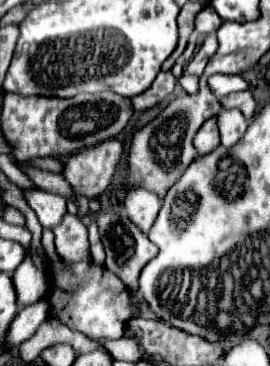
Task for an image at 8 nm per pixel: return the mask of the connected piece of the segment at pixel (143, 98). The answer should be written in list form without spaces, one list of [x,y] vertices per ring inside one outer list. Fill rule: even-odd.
[[[160,72],[156,76],[156,80],[152,82],[152,86],[144,94],[138,94],[138,96],[130,98],[134,110],[148,110],[148,108],[152,108],[160,100],[164,100],[168,94],[172,94],[174,86],[176,86],[176,78],[172,76],[172,72]]]

